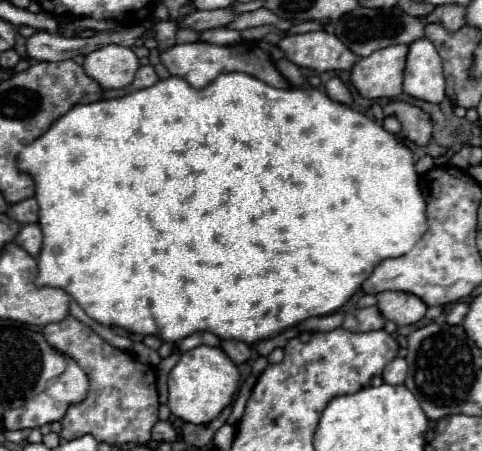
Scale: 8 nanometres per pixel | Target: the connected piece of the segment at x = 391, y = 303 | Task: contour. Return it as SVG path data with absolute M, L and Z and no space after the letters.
M379 292L377 298L379 298L377 306L379 306L383 318L391 320L399 326L415 324L427 312L425 302L409 292Z

